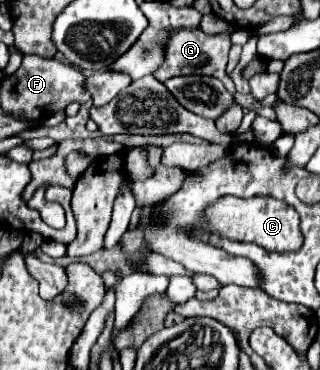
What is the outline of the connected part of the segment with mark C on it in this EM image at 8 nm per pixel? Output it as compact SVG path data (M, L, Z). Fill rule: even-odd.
M224 197L216 205L206 209L204 227L228 239L258 243L260 247L272 251L296 251L296 247L300 247L300 243L304 241L300 233L300 215L296 213L296 209L272 197L252 197L252 199Z

